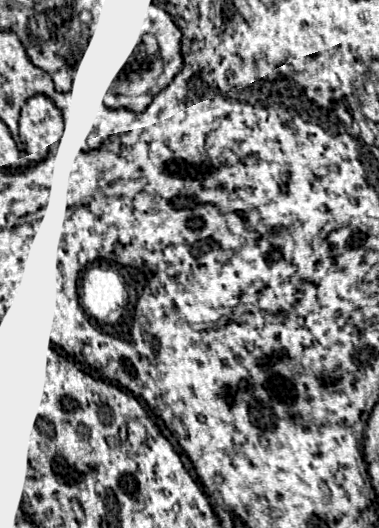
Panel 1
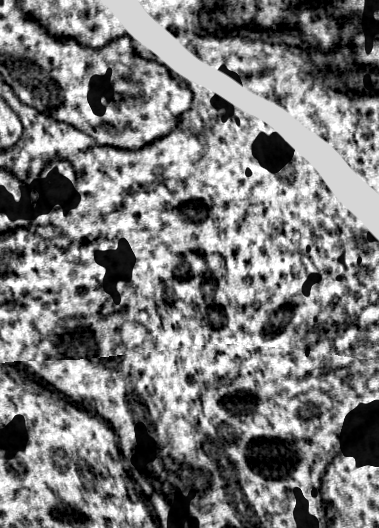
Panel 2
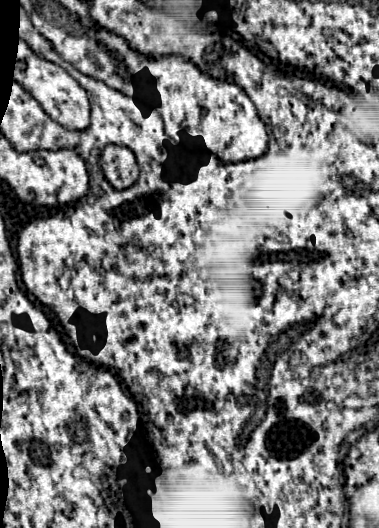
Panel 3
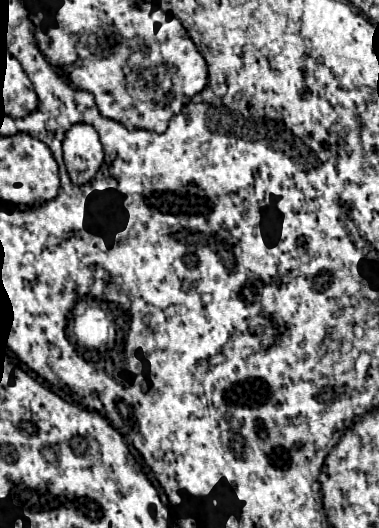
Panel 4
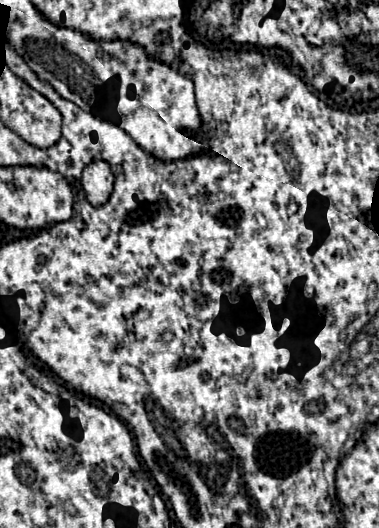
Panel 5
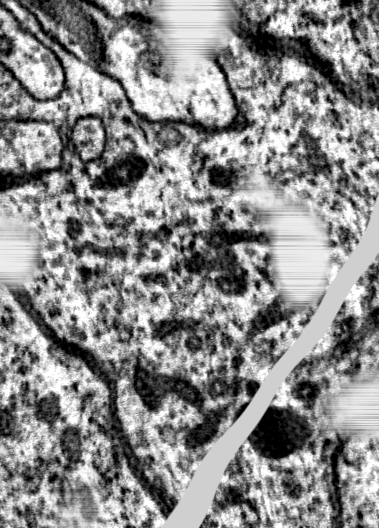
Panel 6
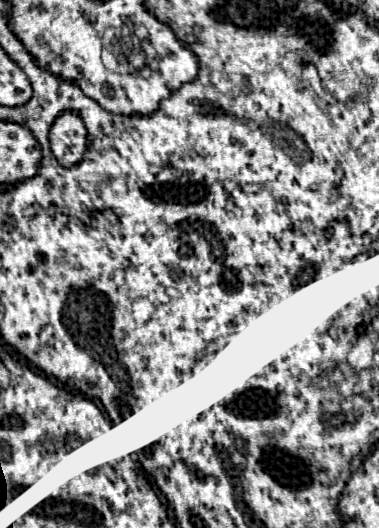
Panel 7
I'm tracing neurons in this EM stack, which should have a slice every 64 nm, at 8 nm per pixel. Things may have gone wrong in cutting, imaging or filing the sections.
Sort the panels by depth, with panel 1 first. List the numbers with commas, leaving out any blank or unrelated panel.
1, 4, 7, 2, 5, 6, 3

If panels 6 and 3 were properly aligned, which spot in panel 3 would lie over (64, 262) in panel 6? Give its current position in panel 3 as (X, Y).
(92, 285)

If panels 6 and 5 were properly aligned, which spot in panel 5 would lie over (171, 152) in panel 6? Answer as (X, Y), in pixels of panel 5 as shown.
(180, 195)

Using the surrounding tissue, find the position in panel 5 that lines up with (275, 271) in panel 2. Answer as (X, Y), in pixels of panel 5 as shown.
(312, 266)

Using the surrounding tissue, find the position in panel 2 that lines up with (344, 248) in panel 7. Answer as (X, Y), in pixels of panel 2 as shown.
(326, 271)

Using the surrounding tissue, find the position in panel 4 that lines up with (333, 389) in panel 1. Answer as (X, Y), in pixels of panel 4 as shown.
(302, 424)

